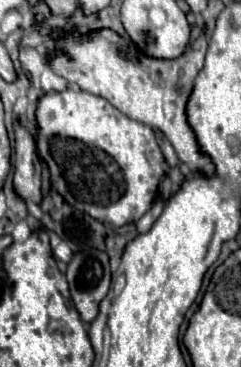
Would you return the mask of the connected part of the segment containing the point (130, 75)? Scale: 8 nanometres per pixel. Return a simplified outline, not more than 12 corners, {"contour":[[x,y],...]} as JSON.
{"contour":[[110,28],[58,30],[48,68],[160,130],[210,178],[186,116],[208,40],[146,56]]}

